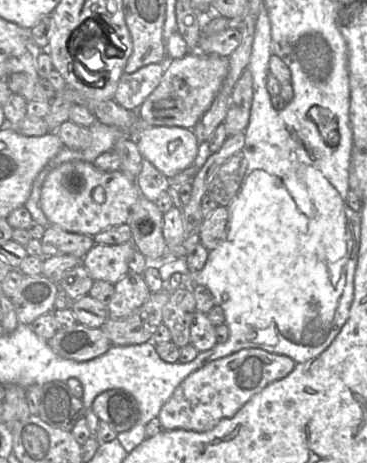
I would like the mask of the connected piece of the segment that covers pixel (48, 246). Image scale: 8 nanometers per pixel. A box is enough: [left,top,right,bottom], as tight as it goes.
[41,226,95,259]

